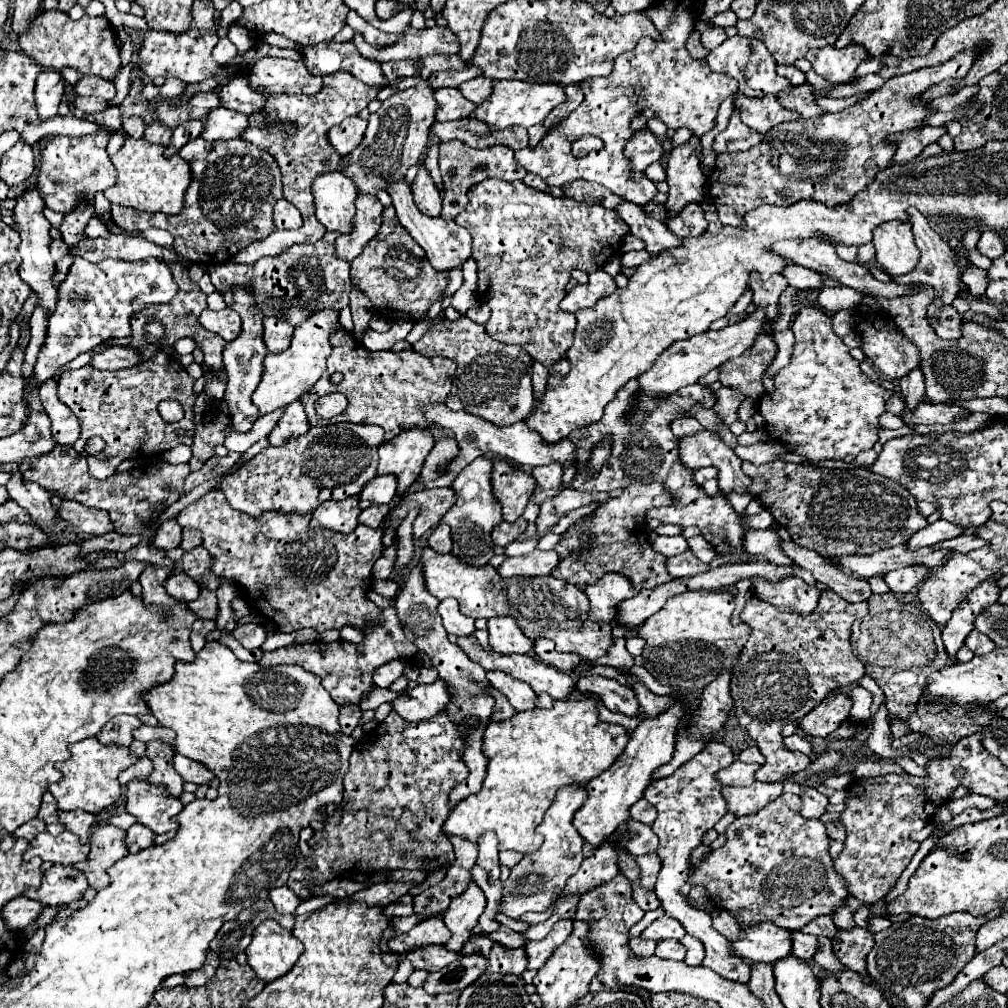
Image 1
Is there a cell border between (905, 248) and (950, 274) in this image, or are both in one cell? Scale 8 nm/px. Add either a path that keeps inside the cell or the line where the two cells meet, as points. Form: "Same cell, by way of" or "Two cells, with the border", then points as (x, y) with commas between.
Two cells, with the border (891, 278), (904, 276), (908, 273), (911, 273), (915, 269), (915, 266), (918, 264), (919, 249), (914, 239), (911, 222)

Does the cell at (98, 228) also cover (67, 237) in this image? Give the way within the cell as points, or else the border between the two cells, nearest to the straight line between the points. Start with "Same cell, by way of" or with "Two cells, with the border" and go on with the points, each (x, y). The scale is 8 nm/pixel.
Two cells, with the border (85, 238), (86, 225), (88, 225), (88, 221), (91, 221), (91, 218), (95, 215)

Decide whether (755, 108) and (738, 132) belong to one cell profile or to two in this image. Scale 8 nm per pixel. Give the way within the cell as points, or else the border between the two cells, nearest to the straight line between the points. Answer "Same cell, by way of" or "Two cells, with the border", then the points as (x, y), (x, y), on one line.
Two cells, with the border (735, 109), (740, 111), (740, 117), (748, 127), (756, 129), (758, 133), (763, 134)

